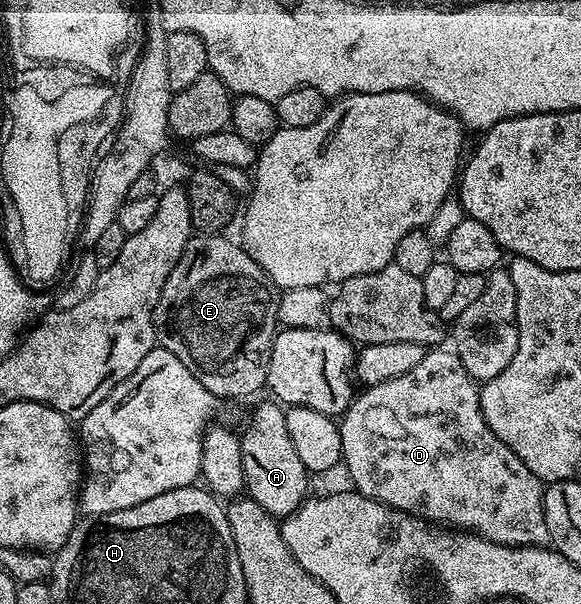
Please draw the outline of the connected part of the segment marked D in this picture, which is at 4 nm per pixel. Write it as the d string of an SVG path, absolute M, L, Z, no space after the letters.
M428 350L419 364L415 368L409 369L409 373L401 373L401 377L393 377L381 385L373 385L362 393L356 394L350 407L343 412L338 420L341 449L343 450L341 463L344 468L347 466L347 475L351 478L350 486L365 497L375 499L398 511L416 515L419 519L426 519L432 525L458 529L464 533L479 535L483 539L510 547L544 546L549 540L549 529L545 525L545 513L543 512L543 492L545 490L543 480L538 479L531 472L529 465L525 465L525 461L521 461L521 457L517 457L517 453L513 453L513 449L509 449L509 445L505 445L505 441L501 441L501 437L497 437L497 433L493 433L493 429L489 429L489 425L481 413L479 387L476 380L472 379L471 374L465 369L465 365L461 365L454 350L443 350Z

